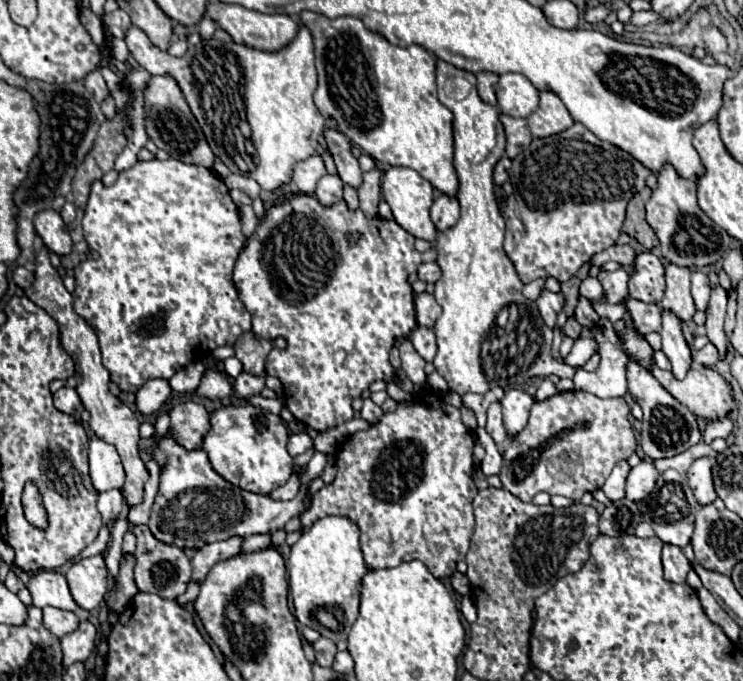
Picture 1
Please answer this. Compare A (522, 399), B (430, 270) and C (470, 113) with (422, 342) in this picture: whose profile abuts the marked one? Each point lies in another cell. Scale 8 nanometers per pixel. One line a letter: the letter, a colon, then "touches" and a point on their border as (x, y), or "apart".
A: apart
B: apart
C: touches (436, 344)

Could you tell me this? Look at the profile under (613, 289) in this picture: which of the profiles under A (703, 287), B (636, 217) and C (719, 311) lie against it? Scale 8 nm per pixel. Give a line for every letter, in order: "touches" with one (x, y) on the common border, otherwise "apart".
A: apart
B: apart
C: apart

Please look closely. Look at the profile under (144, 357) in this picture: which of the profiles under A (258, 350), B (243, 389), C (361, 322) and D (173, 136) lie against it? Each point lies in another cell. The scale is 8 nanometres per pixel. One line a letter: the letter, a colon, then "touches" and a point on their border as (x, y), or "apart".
A: touches (240, 336)
B: apart
C: touches (237, 290)
D: touches (189, 162)

